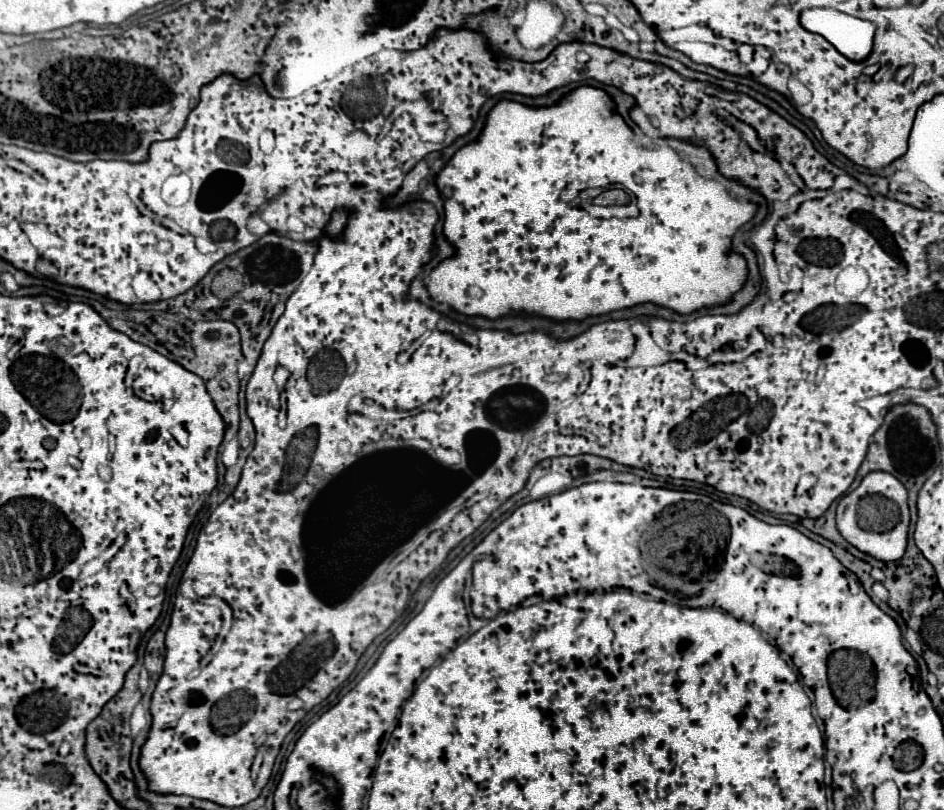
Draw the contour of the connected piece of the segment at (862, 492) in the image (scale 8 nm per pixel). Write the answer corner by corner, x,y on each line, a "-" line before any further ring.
869,473
861,485
837,505
837,529
845,541
879,561
899,561
907,549
909,535
907,489
891,473

